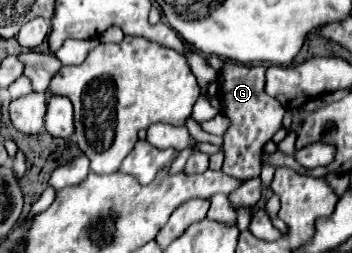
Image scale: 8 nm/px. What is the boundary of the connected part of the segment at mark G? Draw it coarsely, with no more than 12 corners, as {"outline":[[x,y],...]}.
{"outline":[[224,61],[218,99],[230,125],[222,171],[260,175],[260,153],[284,107],[264,65]]}

